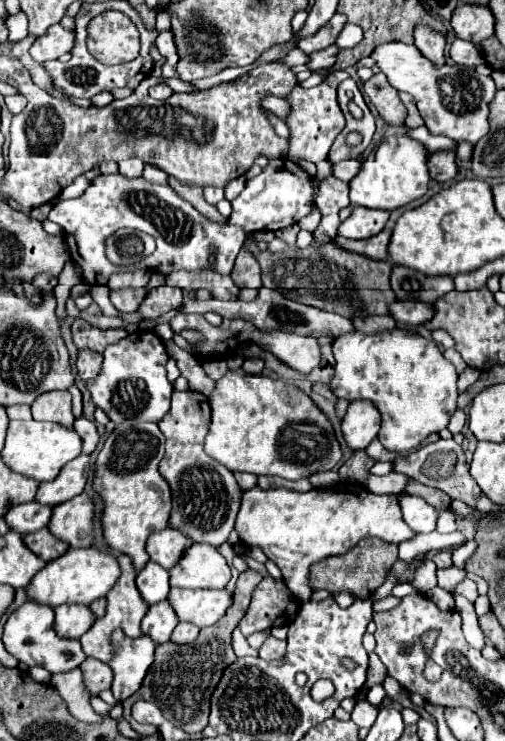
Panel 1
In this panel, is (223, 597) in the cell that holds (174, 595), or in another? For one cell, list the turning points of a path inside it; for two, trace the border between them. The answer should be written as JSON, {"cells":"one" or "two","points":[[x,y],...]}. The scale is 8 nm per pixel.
{"cells":"one","points":[[201,610]]}

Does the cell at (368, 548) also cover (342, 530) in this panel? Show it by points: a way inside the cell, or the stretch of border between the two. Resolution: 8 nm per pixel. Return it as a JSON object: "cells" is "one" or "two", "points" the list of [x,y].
{"cells":"two","points":[[318,562],[334,556],[344,555],[351,551],[351,549],[354,549],[359,541],[369,537],[376,537],[392,544],[398,544]]}

